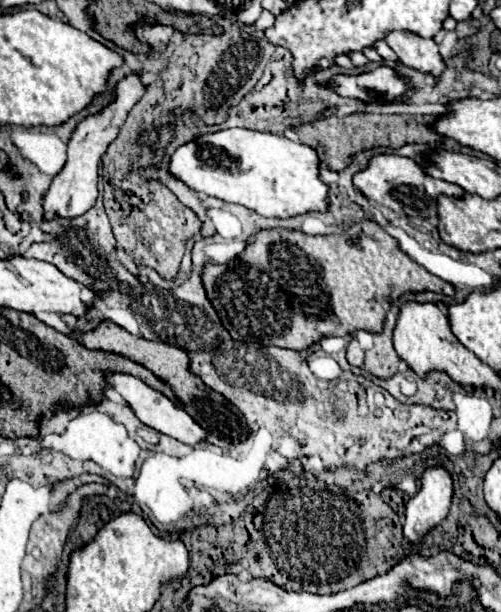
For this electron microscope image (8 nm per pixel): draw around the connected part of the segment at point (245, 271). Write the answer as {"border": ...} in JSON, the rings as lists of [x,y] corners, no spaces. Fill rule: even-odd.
{"border":[[[373,220],[355,222],[341,230],[341,234],[327,236],[309,236],[279,228],[261,230],[247,240],[245,250],[235,262],[205,264],[201,270],[201,282],[211,306],[233,340],[291,350],[305,350],[323,336],[345,336],[357,328],[381,332],[387,300],[397,300],[403,292],[433,290],[447,296],[455,294],[455,288],[449,282],[429,274],[423,266],[403,254],[397,242]]]}

